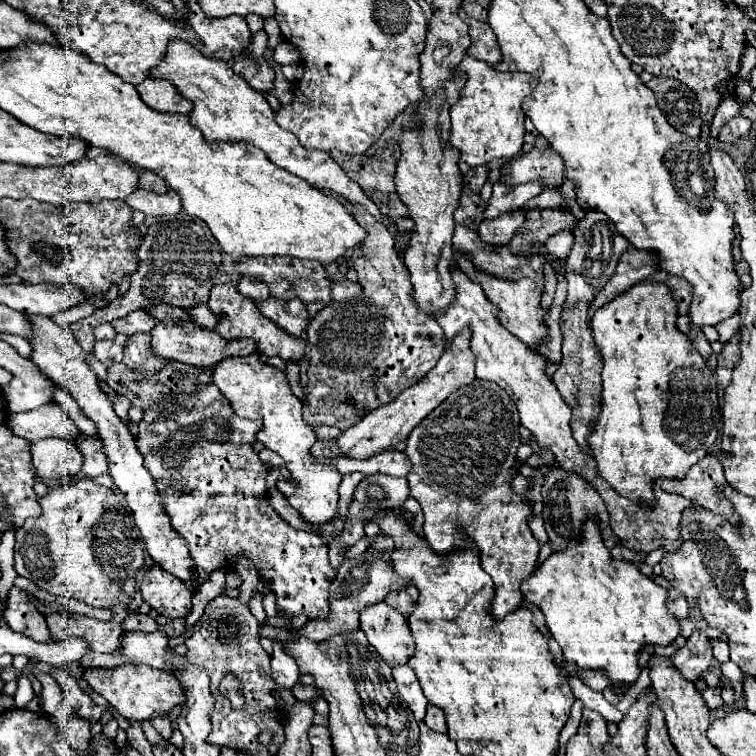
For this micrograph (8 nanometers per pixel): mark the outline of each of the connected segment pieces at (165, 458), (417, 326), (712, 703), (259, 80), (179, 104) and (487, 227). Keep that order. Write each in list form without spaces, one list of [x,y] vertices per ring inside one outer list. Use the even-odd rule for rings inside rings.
[[[200,384],[196,394],[180,394],[180,398],[172,398],[168,406],[154,406],[154,410],[144,410],[144,418],[138,424],[136,446],[144,456],[144,466],[152,474],[164,512],[170,516],[172,526],[178,534],[188,540],[190,556],[196,562],[196,582],[202,584],[208,580],[210,572],[230,566],[232,558],[238,554],[246,554],[260,578],[270,586],[276,594],[278,608],[288,616],[306,610],[308,618],[326,618],[328,616],[328,588],[336,578],[336,570],[330,566],[326,542],[316,534],[308,534],[304,530],[292,528],[286,520],[282,520],[276,510],[270,506],[266,496],[266,474],[268,470],[252,450],[254,434],[258,432],[256,424],[250,420],[242,420],[234,414],[230,402],[216,390],[214,384]],[[216,424],[216,434],[202,428]],[[188,428],[194,428],[194,434],[184,434]]]
[[[360,206],[352,208],[352,216],[372,236],[362,242],[364,258],[354,262],[362,292],[344,306],[342,302],[328,304],[306,328],[310,384],[304,388],[308,398],[304,420],[340,430],[360,422],[364,414],[392,402],[396,394],[424,378],[446,348],[438,322],[422,314],[410,298],[408,270],[396,254],[390,230]]]
[[[706,688],[702,692],[702,696],[704,696],[704,702],[706,702],[706,706],[708,706],[710,712],[716,710],[716,708],[720,708],[720,706],[724,706],[724,702],[720,698],[720,688]]]
[[[264,30],[256,32],[252,36],[252,46],[248,46],[248,54],[240,54],[240,58],[232,62],[232,70],[258,92],[268,92],[274,82],[274,70],[264,60],[266,42],[268,42],[266,32]]]
[[[148,77],[136,88],[140,92],[140,98],[152,110],[170,112],[170,114],[190,114],[192,110],[192,102],[184,98],[168,80]]]
[[[514,210],[492,220],[484,220],[478,228],[478,234],[488,244],[508,244],[514,232],[522,228],[524,220],[526,220],[526,214],[522,210]]]

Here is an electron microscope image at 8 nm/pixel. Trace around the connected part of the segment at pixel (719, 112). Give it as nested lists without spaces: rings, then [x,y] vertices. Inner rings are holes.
[[[726,94],[726,96],[724,96],[724,102],[720,102],[720,106],[716,108],[716,118],[712,120],[710,134],[712,134],[712,136],[718,136],[720,126],[724,126],[724,122],[728,122],[730,118],[734,118],[734,116],[738,116],[738,114],[740,114],[740,104],[738,104],[738,100],[736,100],[732,94]]]

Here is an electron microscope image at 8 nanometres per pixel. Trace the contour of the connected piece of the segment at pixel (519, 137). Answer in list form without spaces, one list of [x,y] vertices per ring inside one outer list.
[[[464,56],[458,68],[468,74],[462,98],[450,108],[450,144],[460,150],[460,160],[474,168],[498,158],[514,158],[520,154],[526,132],[522,100],[532,94],[532,88],[536,88],[536,78],[522,72],[498,72],[490,64],[472,56]]]

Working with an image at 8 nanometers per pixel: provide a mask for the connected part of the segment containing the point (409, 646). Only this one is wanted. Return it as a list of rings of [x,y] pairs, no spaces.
[[[386,602],[368,606],[360,614],[360,628],[376,652],[390,664],[406,664],[414,654],[414,638],[406,618]]]

